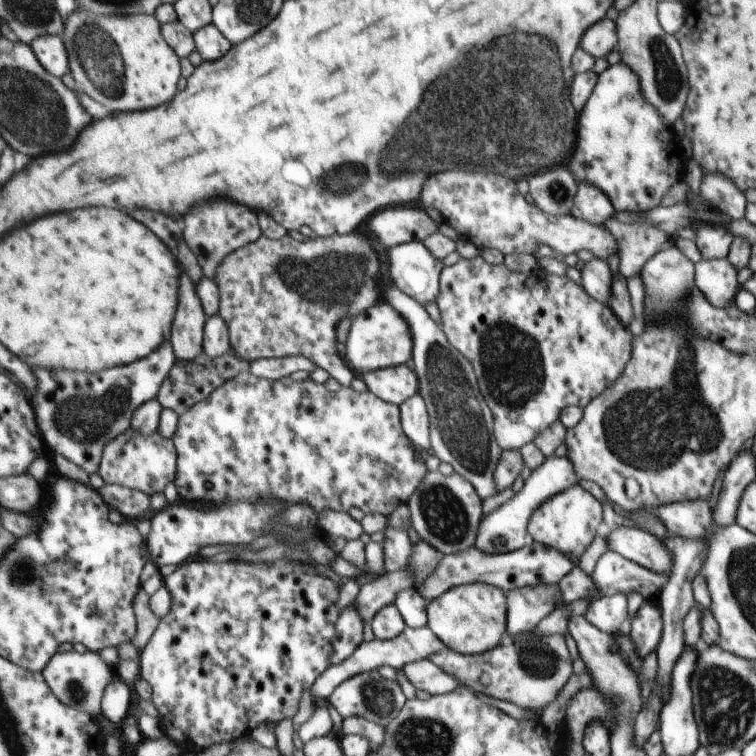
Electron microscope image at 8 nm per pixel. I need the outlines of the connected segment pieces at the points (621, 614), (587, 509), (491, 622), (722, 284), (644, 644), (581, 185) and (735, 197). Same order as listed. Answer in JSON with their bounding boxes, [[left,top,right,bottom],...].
[[585,593,628,635],[527,484,602,565],[426,583,506,655],[695,258,740,308],[629,602,663,660],[570,181,615,226],[700,172,747,221]]

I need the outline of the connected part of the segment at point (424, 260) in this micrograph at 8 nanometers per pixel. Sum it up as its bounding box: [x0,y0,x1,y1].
[383,241,443,305]

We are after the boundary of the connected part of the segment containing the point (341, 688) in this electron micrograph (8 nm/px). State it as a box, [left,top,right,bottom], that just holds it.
[328,669,405,728]

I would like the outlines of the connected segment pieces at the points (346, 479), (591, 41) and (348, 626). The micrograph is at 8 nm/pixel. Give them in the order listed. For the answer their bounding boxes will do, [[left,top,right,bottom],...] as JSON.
[[175,372,428,517],[579,17,617,59],[332,604,363,665]]

